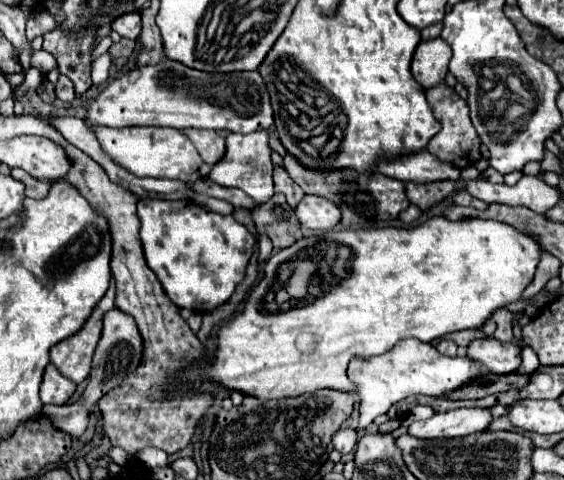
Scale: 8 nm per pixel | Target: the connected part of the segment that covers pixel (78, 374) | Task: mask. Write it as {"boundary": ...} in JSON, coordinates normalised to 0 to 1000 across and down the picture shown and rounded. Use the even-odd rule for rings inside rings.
{"boundary":[[[197,575],[197,596],[190,600],[190,613],[176,625],[176,633],[168,638],[168,646],[161,650],[161,658],[154,663],[147,683],[137,696],[129,696],[126,704],[115,704],[112,713],[98,717],[87,733],[87,746],[98,758],[98,767],[115,788],[129,792],[133,800],[140,800],[147,788],[158,783],[161,746],[165,746],[168,721],[179,700],[179,663],[190,646],[200,642],[200,629],[204,629],[200,583],[204,579]]]}

